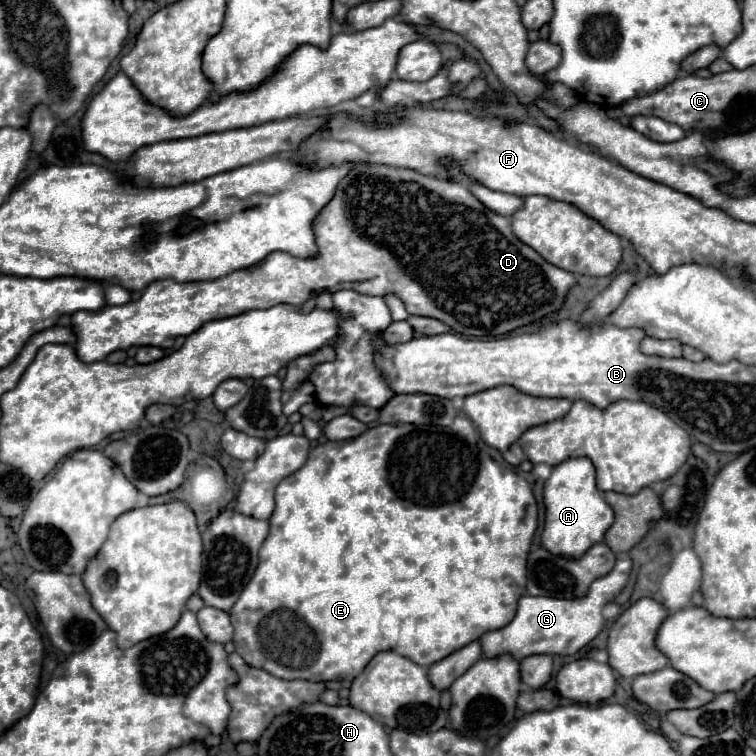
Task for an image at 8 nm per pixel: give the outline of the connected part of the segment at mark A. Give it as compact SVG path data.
M571 458L553 468L545 482L545 526L541 542L551 554L581 558L595 542L603 542L603 534L611 528L613 510L605 502L603 492L595 486L595 468L589 458Z

